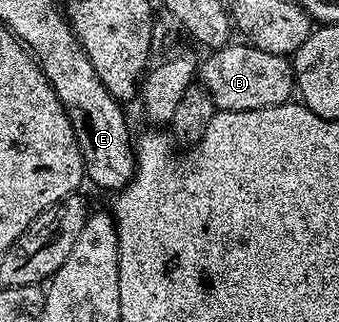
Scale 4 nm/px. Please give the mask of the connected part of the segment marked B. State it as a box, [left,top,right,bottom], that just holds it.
[198,43,296,111]

